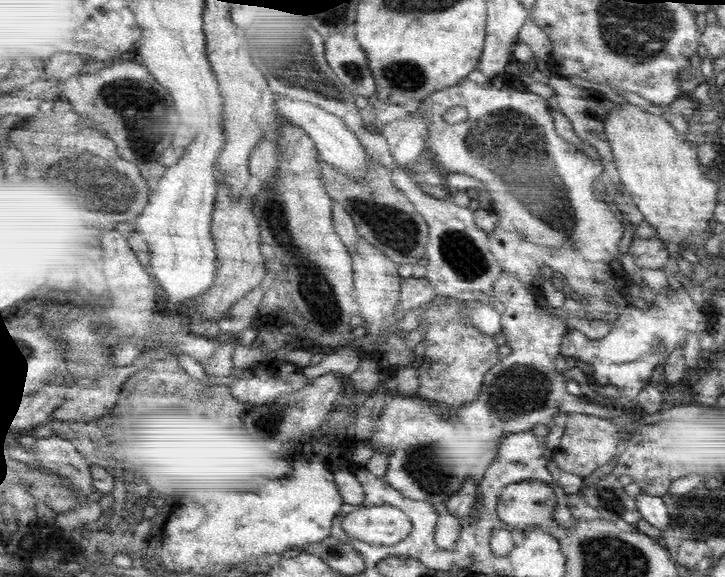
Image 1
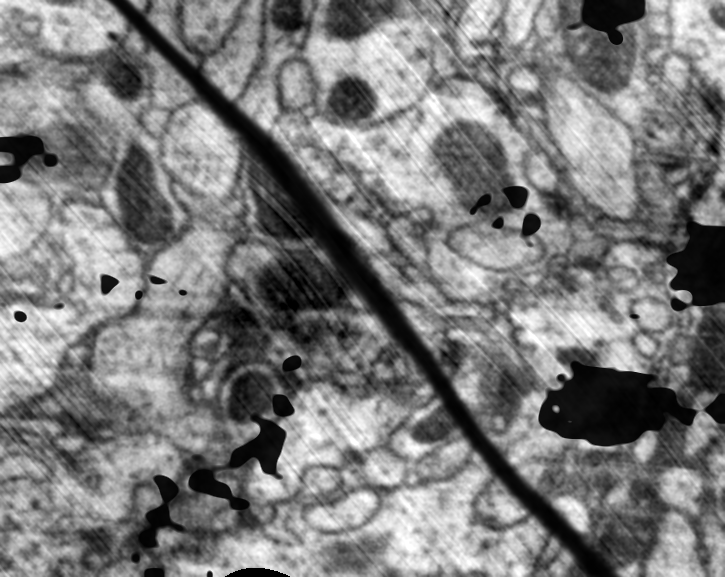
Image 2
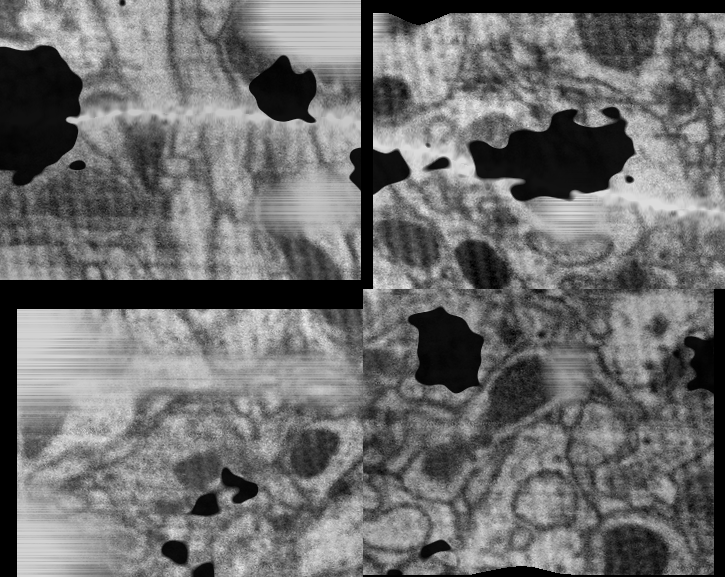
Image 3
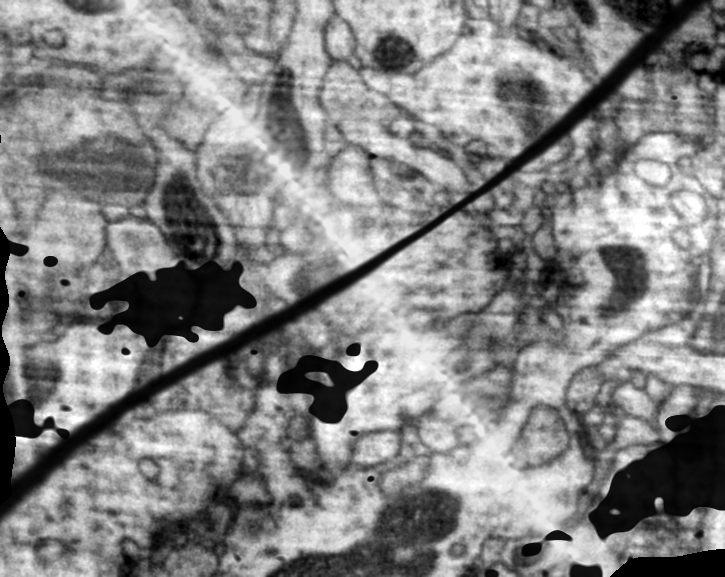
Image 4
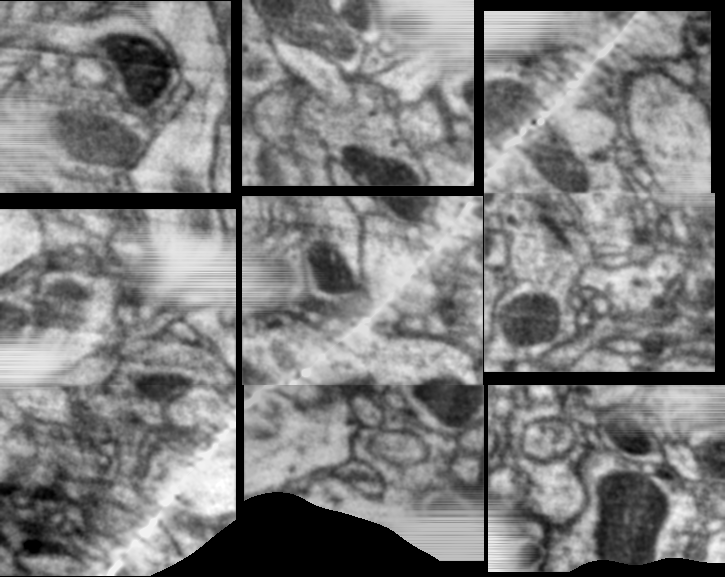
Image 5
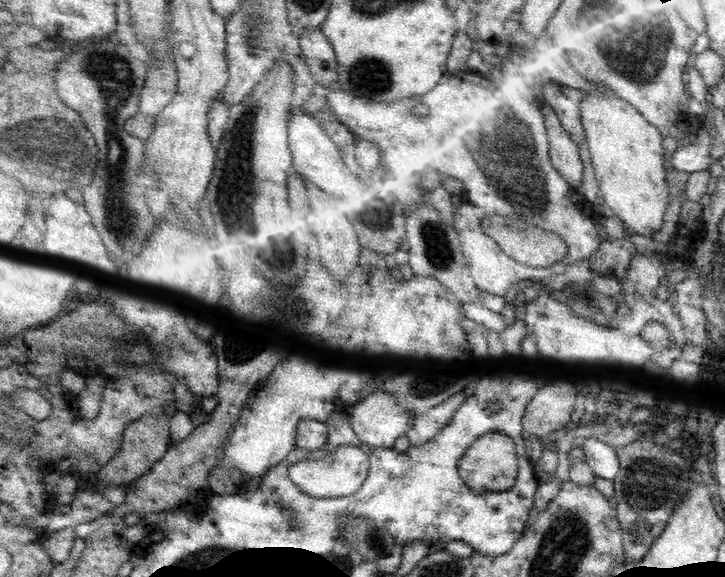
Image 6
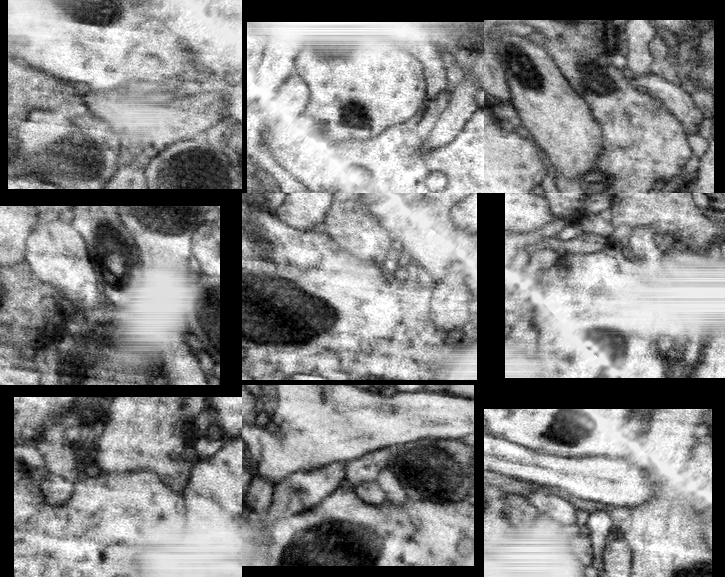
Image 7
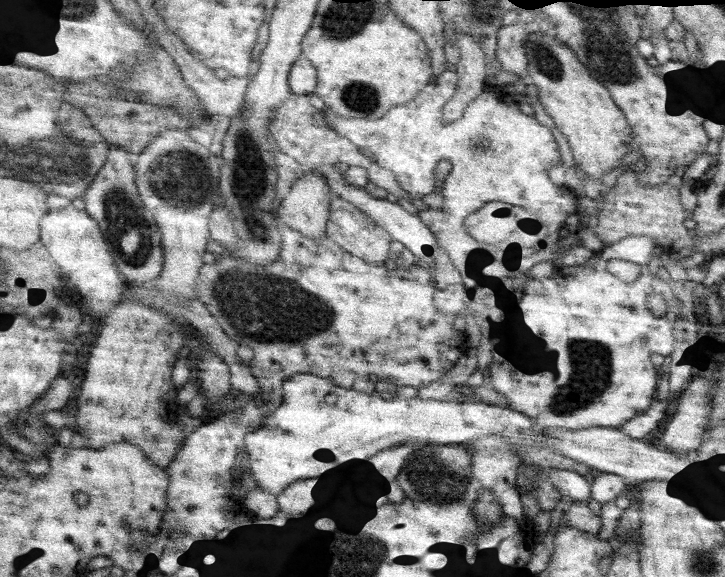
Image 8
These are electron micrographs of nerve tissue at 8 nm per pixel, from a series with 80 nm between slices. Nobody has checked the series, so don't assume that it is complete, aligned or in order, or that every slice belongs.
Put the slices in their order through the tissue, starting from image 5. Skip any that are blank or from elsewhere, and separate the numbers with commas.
5, 1, 3, 6, 2, 4, 8, 7

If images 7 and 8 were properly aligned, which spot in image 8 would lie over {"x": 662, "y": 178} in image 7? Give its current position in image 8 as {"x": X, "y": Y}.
{"x": 681, "y": 165}

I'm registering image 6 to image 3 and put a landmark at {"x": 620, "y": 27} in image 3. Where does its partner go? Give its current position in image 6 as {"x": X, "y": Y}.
{"x": 636, "y": 31}

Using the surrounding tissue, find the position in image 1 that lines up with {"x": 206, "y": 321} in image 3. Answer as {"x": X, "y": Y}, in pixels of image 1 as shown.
{"x": 177, "y": 280}

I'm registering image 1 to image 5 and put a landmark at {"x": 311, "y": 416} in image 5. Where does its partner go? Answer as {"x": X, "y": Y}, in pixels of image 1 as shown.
{"x": 293, "y": 494}

